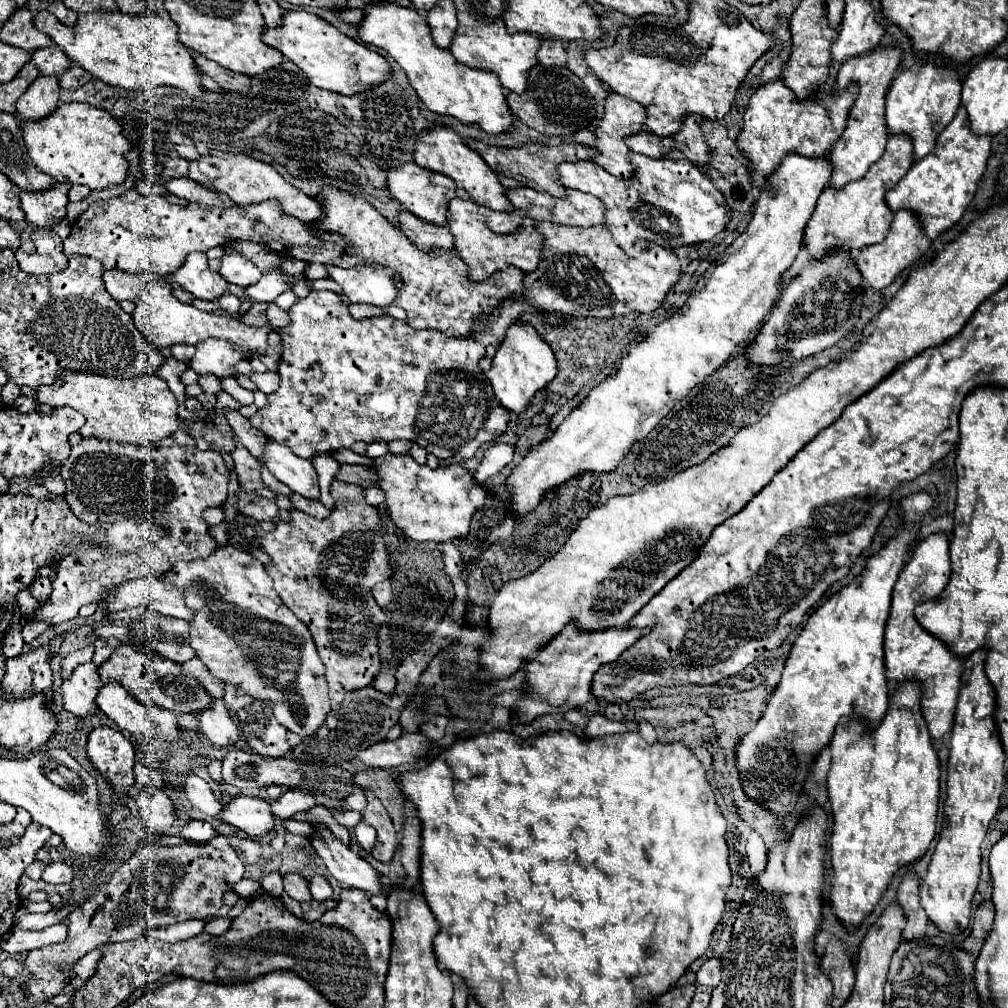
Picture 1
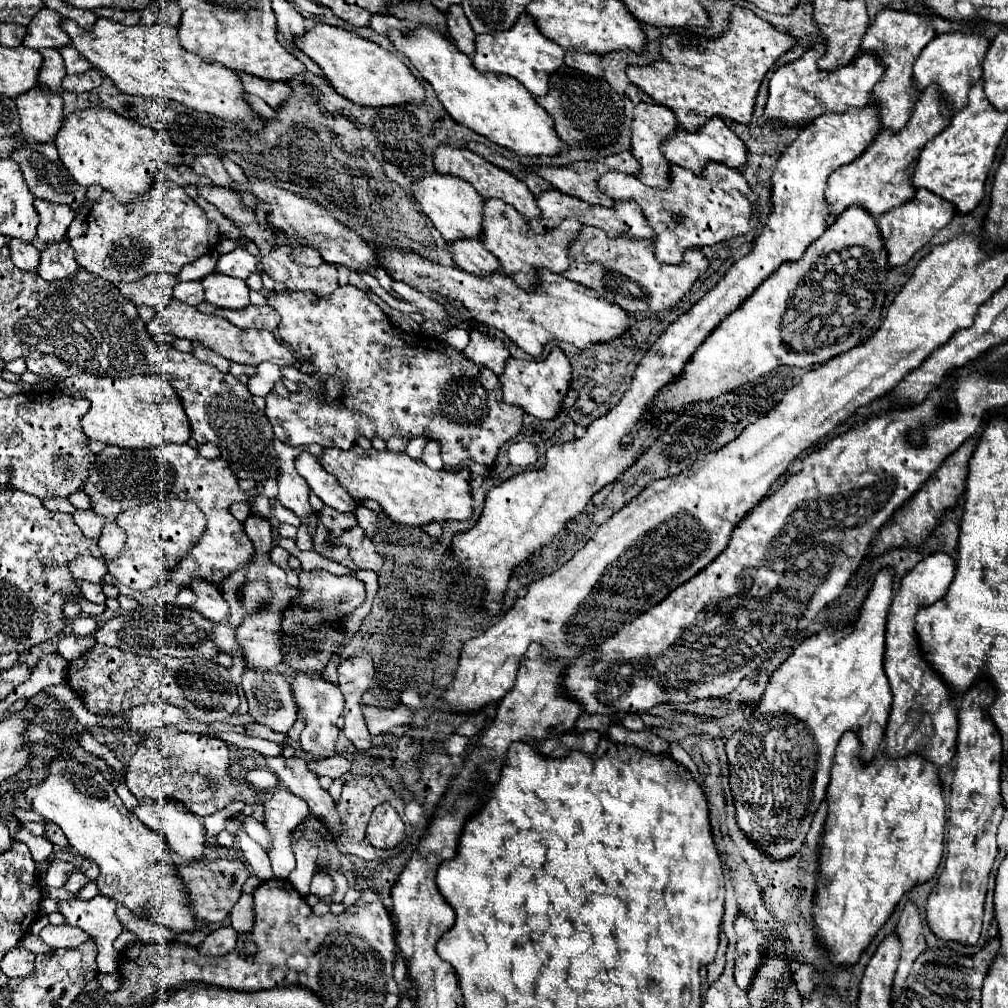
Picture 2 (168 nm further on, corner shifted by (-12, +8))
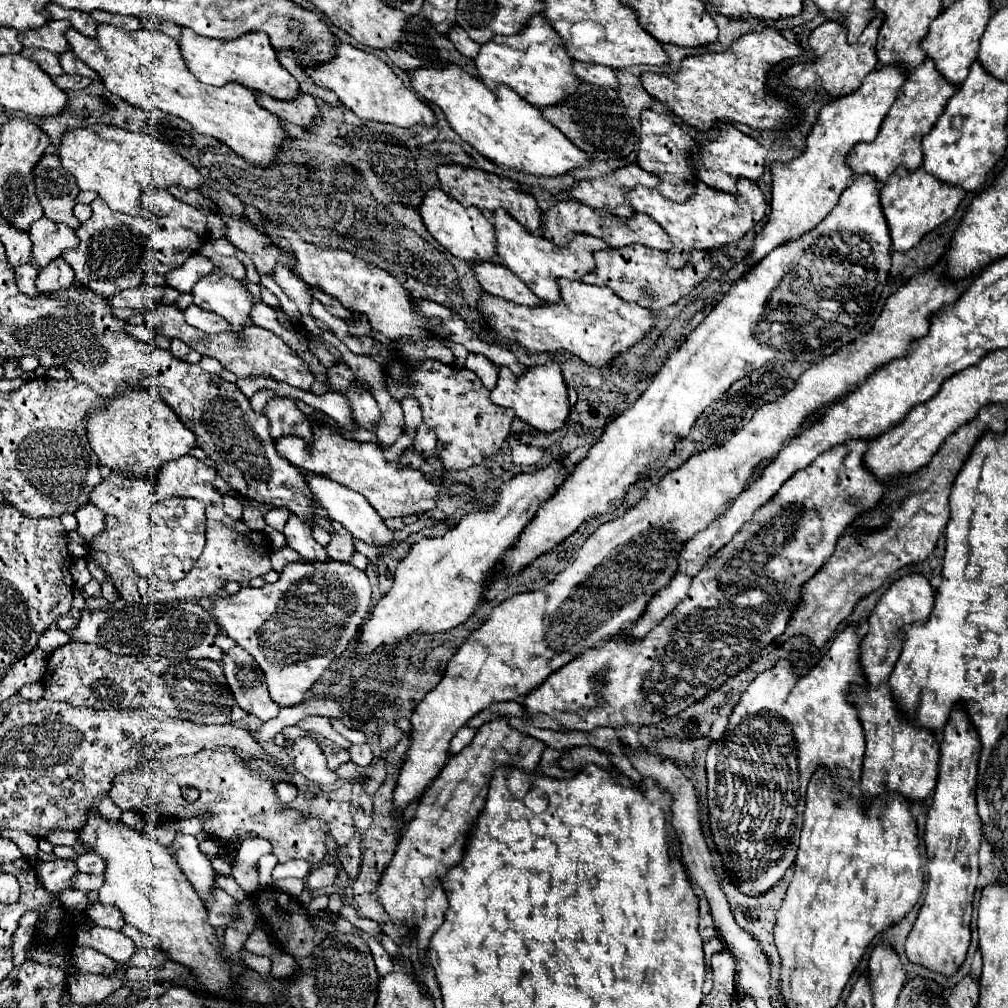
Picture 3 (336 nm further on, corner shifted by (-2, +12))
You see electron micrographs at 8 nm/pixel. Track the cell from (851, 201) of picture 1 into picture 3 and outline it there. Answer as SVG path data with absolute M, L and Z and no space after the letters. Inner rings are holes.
M925 58L923 64L919 64L919 68L915 68L909 76L907 82L901 86L901 90L897 92L895 104L891 106L889 114L885 116L879 136L875 138L875 142L871 144L857 144L851 154L849 154L849 166L855 172L855 176L861 174L871 174L875 176L877 182L885 184L887 178L895 172L895 168L899 164L907 166L909 170L915 170L921 166L923 162L923 152L921 152L921 138L931 132L931 128L935 126L937 118L943 114L949 98L953 96L953 92L957 90L955 84L951 84L949 80L945 80L931 58Z

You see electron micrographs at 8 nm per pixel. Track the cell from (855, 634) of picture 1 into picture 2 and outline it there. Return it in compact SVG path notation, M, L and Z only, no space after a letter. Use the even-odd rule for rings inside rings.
M893 568L879 570L867 598L859 608L859 616L855 618L855 622L843 626L841 630L827 626L821 632L805 638L795 648L795 652L773 672L757 706L757 712L761 716L753 718L747 728L737 730L725 746L731 766L729 782L737 806L737 822L747 836L753 836L753 840L765 844L765 848L769 848L769 852L777 858L785 858L787 854L793 856L803 846L805 836L811 828L813 814L825 796L835 748L841 734L845 730L857 732L863 742L863 760L871 760L881 748L893 700L891 686L883 670L885 624L893 600L893 584Z

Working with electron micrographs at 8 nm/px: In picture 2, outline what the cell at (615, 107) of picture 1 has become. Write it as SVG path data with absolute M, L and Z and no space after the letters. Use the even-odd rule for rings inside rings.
M639 102L635 106L635 116L631 122L631 154L633 158L639 162L639 170L635 172L635 176L645 184L645 186L653 186L653 188L665 188L665 180L669 180L669 160L661 154L659 144L661 140L669 138L675 132L677 120L675 114L661 104L647 104L647 102Z

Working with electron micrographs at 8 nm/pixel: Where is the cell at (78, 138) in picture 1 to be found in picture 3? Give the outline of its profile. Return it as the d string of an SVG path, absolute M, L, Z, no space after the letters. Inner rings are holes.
M101 124L101 136L95 136L91 128L79 128L63 134L63 144L59 146L59 158L67 172L73 174L81 190L93 190L99 198L107 202L109 208L125 212L131 216L149 216L151 212L143 208L141 194L145 188L167 190L171 184L183 186L187 190L199 190L207 180L193 168L185 158L175 154L167 144L157 142L149 134L121 132L121 128L107 128Z

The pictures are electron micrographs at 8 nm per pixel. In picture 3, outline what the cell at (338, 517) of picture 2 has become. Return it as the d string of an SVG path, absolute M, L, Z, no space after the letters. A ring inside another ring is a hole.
M331 522L331 524L333 524L333 528L337 532L331 534L331 544L327 546L329 558L341 560L341 562L351 562L353 552L355 552L355 548L353 548L353 536L343 526L339 526L337 522Z

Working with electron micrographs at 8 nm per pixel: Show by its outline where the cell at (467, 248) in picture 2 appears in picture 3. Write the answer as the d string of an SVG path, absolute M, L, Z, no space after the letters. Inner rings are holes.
M471 264L475 276L479 278L485 292L521 304L521 306L537 306L543 304L515 274L509 272L503 264Z

